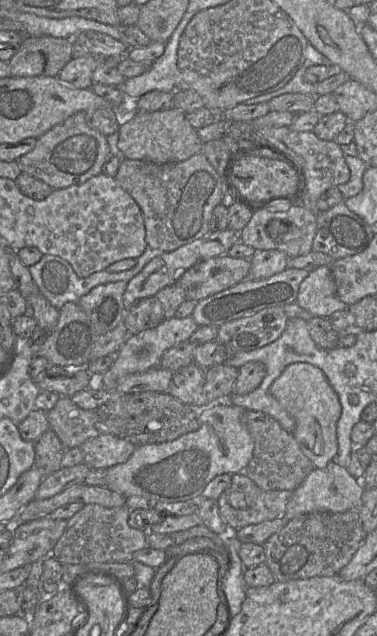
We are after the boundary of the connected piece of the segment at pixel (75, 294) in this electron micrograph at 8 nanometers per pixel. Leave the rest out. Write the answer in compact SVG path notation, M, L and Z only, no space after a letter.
M147 245L146 250L136 259L136 264L131 269L121 272L110 272L106 269L93 273L86 278L79 277L68 261L59 256L51 254L43 254L40 261L29 266L28 269L41 294L50 302L52 306L60 309L67 302L78 302L81 297L89 293L98 285L117 281L129 282L145 267L149 261L162 253L164 253L164 251L150 248Z

